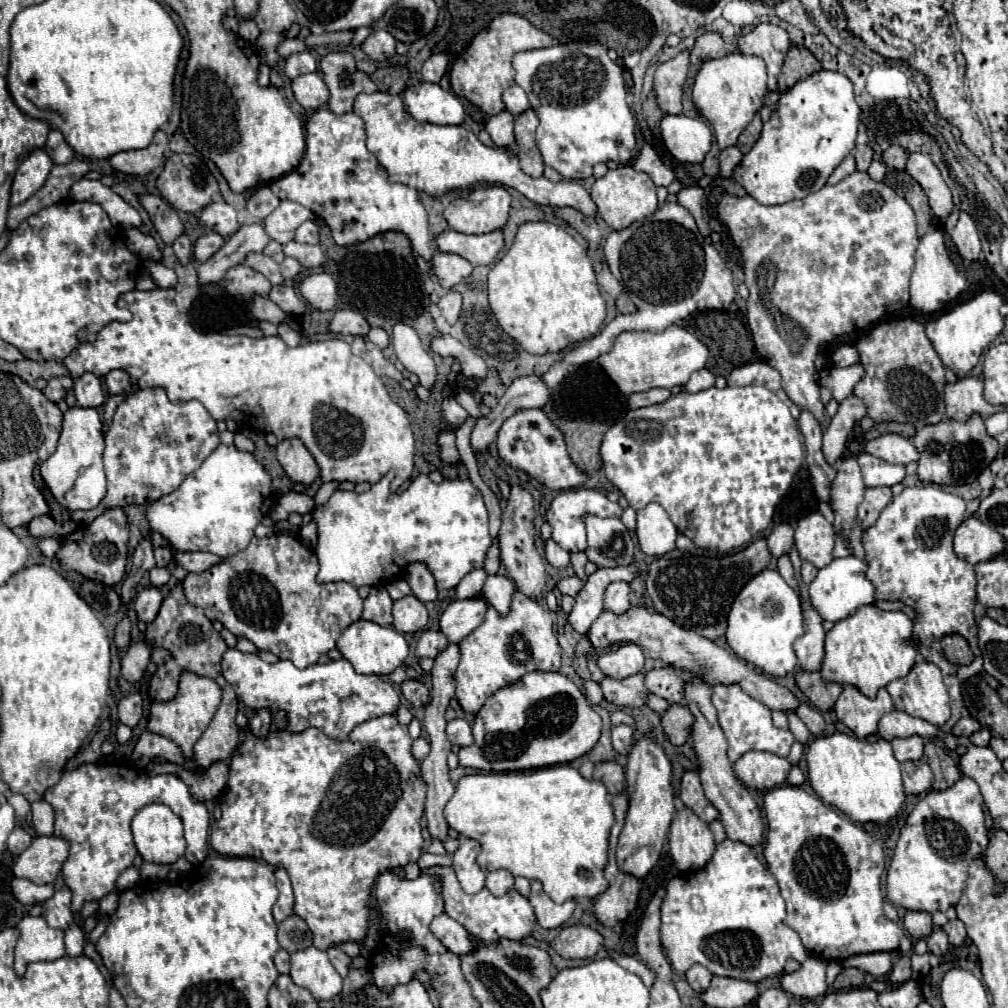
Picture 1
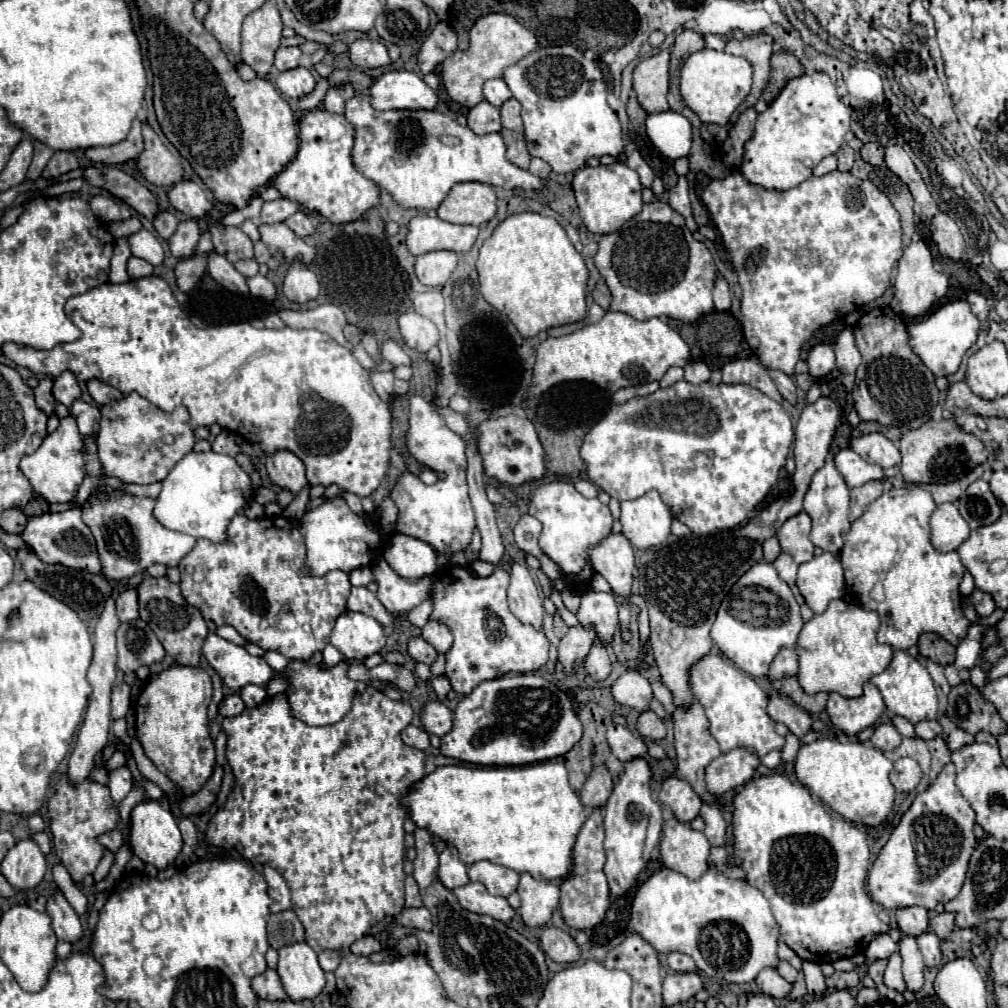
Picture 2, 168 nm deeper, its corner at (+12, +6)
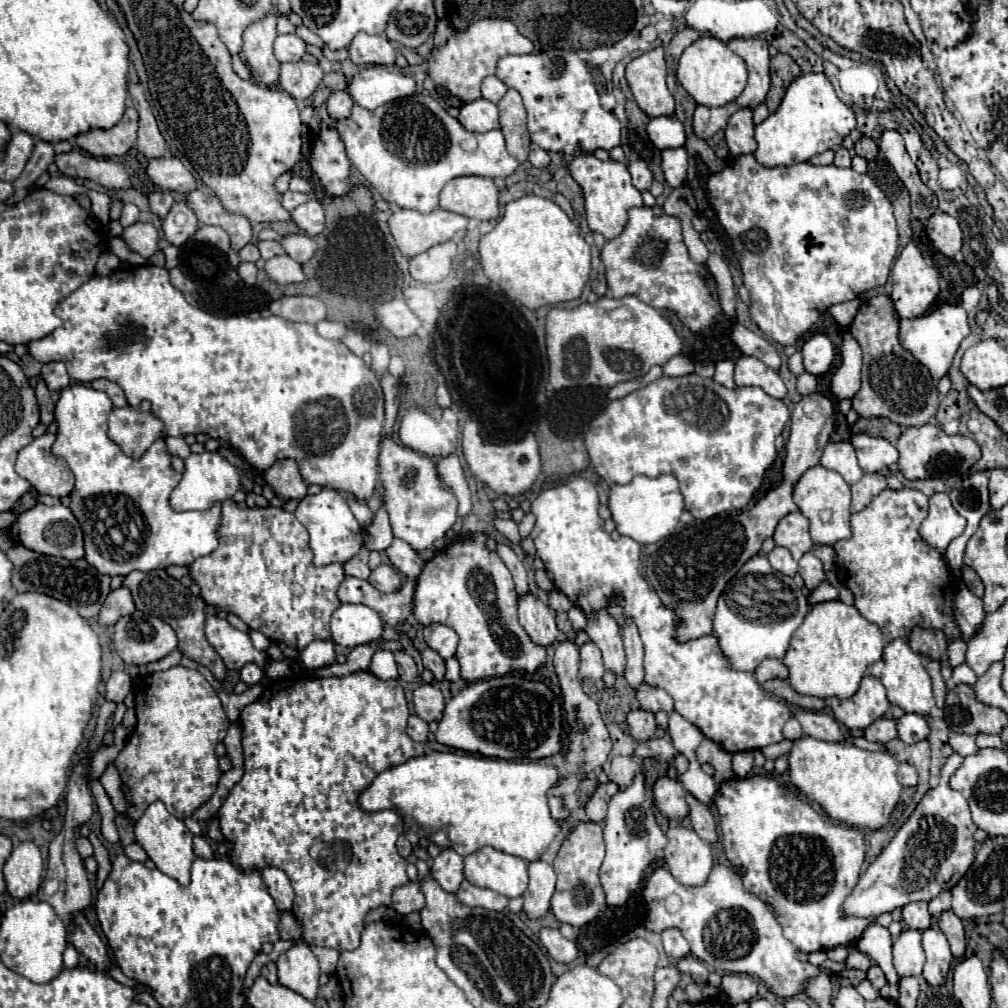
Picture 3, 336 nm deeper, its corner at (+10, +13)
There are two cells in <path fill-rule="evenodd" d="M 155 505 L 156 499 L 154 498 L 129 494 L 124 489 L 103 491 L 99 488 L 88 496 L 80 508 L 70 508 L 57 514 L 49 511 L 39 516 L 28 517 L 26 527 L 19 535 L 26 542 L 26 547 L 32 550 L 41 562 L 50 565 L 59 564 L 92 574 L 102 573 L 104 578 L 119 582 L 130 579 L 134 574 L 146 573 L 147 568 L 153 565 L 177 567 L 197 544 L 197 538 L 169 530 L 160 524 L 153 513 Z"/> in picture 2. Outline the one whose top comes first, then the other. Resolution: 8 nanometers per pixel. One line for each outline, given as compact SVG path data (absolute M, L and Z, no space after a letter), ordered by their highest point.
M102 488L94 490L80 505L82 520L92 531L96 543L104 578L119 582L130 579L134 574L146 573L147 568L153 565L177 567L195 548L197 538L169 530L156 520L153 513L155 505L154 498L129 494L124 489L103 491Z
M70 508L65 512L52 514L50 511L39 516L28 517L26 527L19 534L26 542L26 547L41 560L53 565L59 564L73 570L88 571L92 574L101 573L96 543L92 531L82 520L80 508Z

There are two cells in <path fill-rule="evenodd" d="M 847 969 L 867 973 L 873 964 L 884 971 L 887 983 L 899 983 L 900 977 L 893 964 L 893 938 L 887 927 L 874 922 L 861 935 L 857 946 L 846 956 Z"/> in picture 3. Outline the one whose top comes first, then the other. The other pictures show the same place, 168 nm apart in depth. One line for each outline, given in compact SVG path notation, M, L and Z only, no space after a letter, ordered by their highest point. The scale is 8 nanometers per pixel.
M872 923L861 935L856 947L868 955L873 964L882 968L887 983L899 983L900 977L893 964L893 938L887 927Z
M857 947L846 956L846 960L843 962L846 963L846 967L848 967L847 969L860 970L863 973L867 973L870 966L873 966L870 957L865 955L865 953L861 953Z

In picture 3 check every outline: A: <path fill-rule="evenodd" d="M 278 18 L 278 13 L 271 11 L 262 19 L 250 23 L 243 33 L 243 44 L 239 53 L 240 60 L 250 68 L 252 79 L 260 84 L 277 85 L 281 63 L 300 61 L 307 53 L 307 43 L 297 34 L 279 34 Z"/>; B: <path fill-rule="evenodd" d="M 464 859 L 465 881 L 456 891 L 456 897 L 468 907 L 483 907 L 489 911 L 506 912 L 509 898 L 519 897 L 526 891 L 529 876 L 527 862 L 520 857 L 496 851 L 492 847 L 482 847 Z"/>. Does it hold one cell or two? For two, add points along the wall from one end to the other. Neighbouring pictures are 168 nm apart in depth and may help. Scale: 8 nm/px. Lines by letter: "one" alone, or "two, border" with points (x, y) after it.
A: two, border (278, 33), (273, 40), (272, 52), (280, 64)
B: two, border (465, 880), (469, 880), (476, 886), (496, 890), (508, 898)

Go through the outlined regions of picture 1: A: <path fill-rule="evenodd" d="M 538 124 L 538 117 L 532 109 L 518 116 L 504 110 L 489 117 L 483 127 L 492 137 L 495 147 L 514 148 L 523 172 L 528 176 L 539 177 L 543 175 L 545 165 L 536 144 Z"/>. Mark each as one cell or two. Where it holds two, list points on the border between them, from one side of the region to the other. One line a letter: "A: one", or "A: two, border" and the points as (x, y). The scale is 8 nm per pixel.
A: two, border (515, 116), (513, 122), (514, 147)

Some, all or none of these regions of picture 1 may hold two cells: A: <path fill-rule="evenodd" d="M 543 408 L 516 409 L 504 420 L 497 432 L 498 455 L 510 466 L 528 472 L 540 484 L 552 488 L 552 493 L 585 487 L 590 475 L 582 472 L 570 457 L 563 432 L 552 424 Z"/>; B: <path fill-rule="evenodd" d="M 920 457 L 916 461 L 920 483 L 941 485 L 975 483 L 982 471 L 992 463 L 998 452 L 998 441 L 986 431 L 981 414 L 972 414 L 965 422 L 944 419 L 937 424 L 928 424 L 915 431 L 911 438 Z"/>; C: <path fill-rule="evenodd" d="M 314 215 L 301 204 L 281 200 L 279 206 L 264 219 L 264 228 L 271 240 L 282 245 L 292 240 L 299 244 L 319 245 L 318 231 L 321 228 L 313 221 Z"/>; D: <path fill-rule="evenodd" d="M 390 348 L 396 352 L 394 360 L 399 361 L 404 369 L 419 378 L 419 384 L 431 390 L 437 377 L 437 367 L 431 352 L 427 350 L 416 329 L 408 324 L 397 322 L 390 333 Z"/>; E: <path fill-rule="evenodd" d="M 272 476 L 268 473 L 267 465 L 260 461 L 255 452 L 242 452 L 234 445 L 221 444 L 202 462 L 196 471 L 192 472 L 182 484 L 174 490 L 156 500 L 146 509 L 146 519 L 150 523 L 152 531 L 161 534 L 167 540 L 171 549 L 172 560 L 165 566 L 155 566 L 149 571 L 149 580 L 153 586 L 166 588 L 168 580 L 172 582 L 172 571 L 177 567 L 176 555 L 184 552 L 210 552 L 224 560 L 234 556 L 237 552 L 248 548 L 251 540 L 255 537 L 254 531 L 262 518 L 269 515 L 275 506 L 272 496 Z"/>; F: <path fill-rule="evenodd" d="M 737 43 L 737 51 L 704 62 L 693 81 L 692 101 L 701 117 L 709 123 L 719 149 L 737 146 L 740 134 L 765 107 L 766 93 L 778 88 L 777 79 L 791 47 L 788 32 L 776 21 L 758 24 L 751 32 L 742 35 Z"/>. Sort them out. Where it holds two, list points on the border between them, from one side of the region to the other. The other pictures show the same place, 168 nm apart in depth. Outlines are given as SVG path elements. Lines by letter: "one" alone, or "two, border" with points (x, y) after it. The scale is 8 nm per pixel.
A: one
B: one
C: two, border (312, 221), (305, 221), (295, 231), (295, 239)
D: one
E: one
F: two, border (737, 51), (757, 55), (763, 60), (766, 66), (766, 86), (769, 90)

